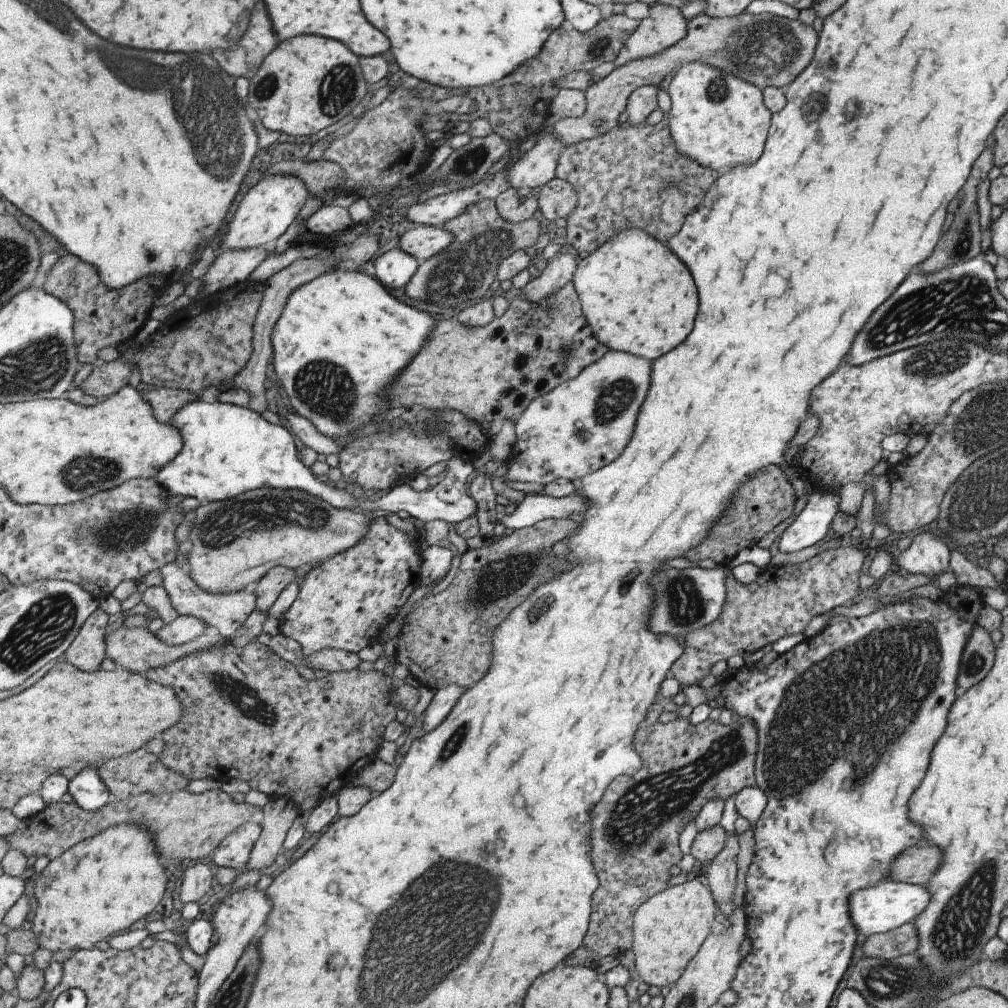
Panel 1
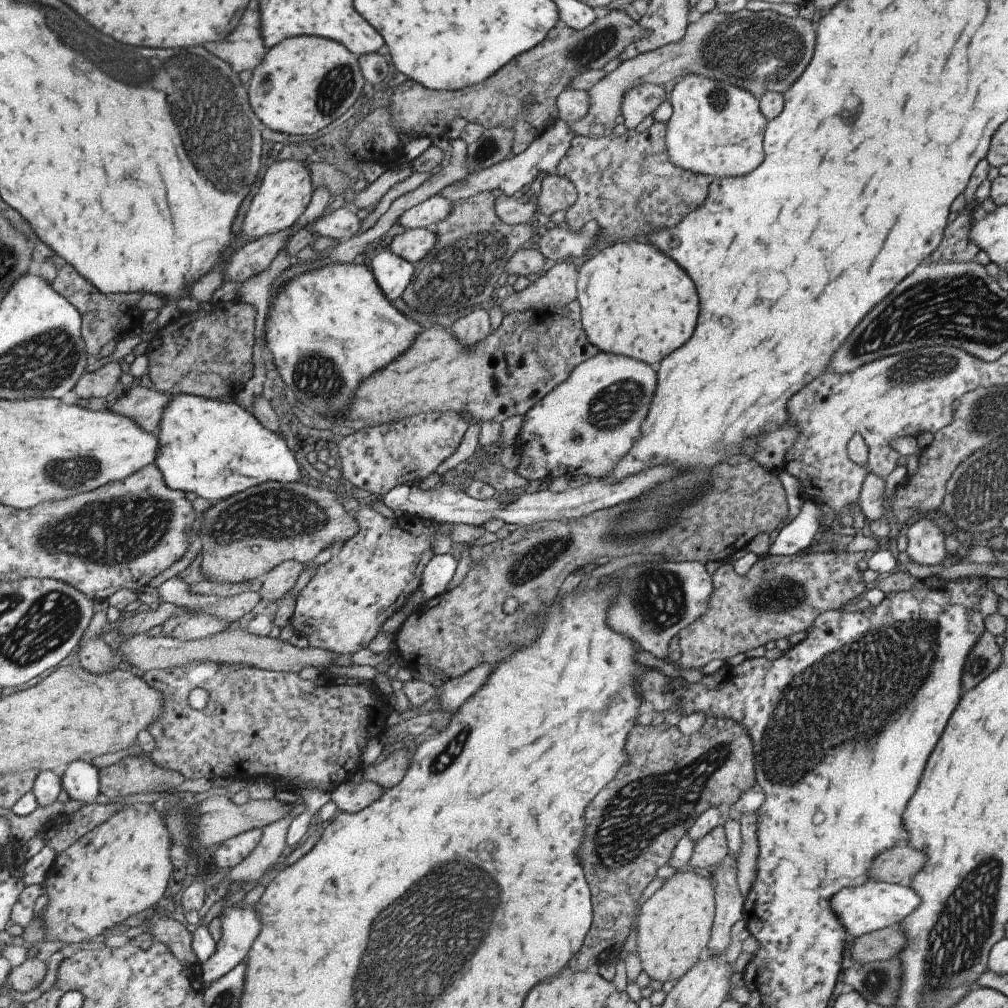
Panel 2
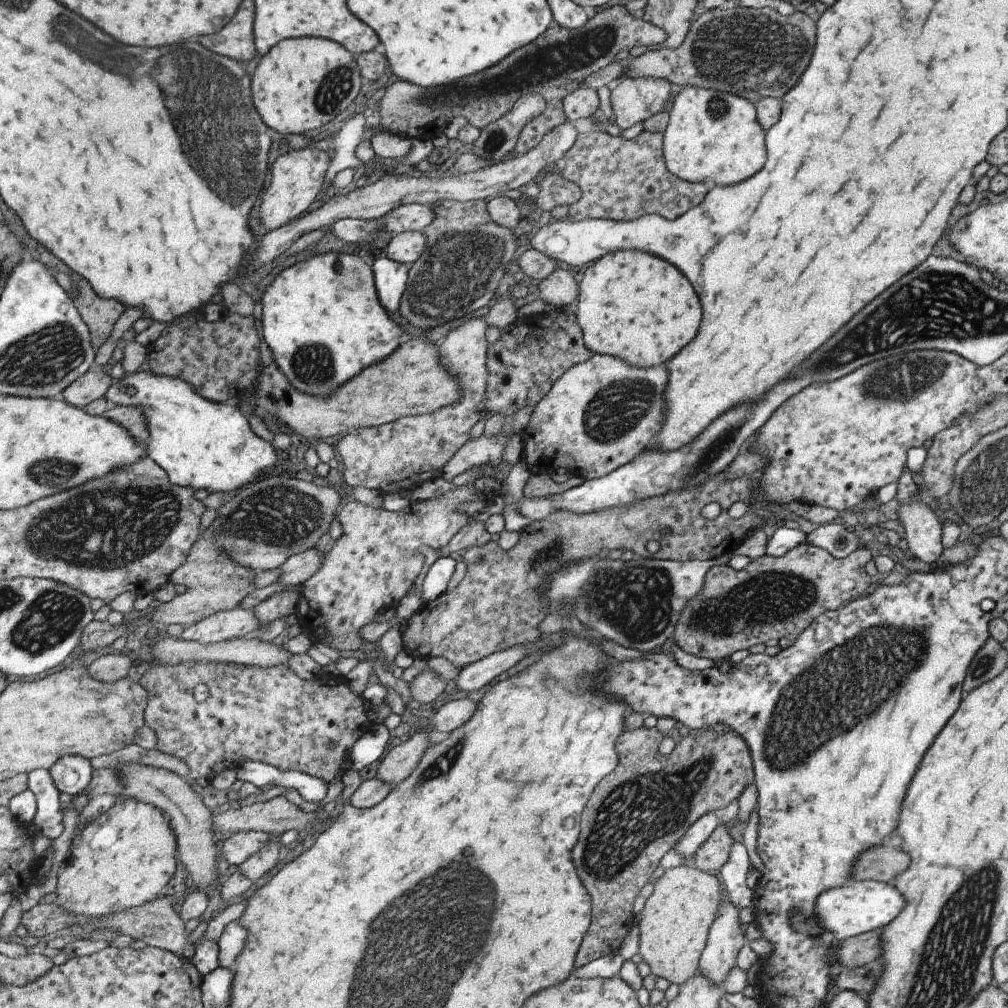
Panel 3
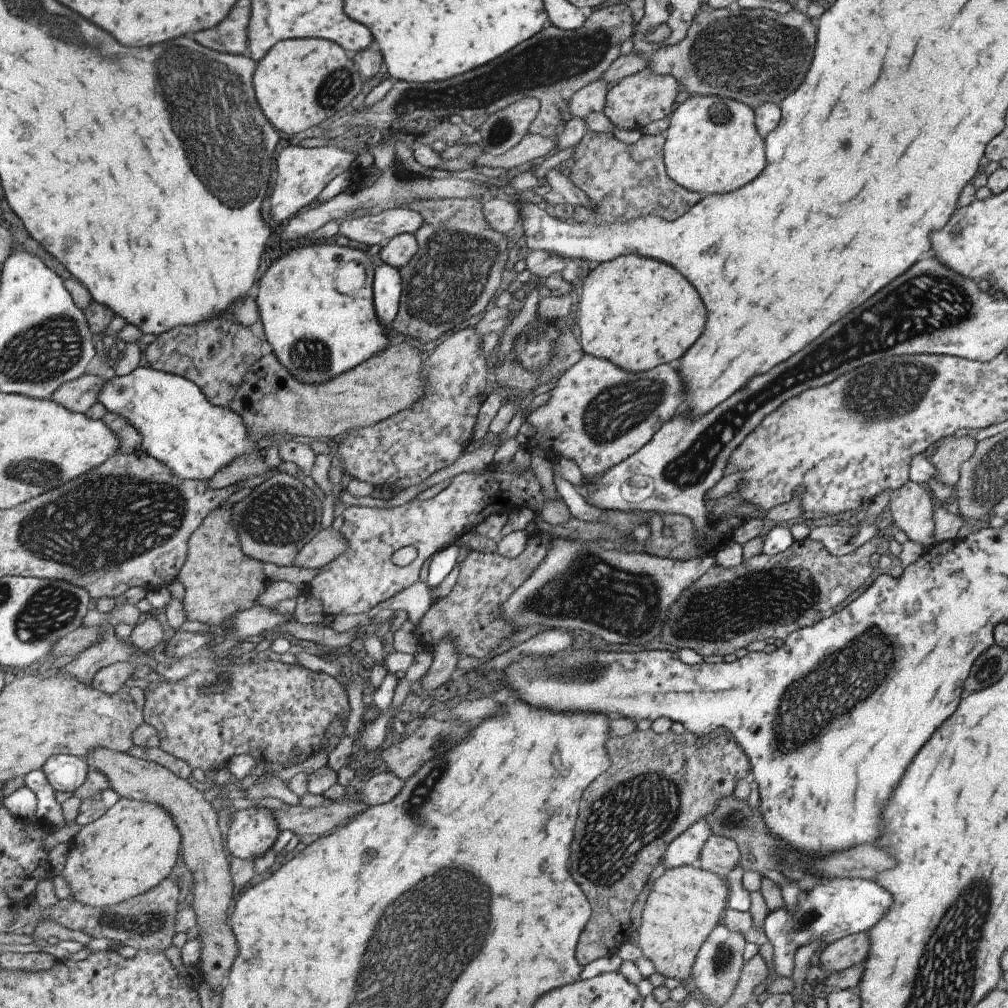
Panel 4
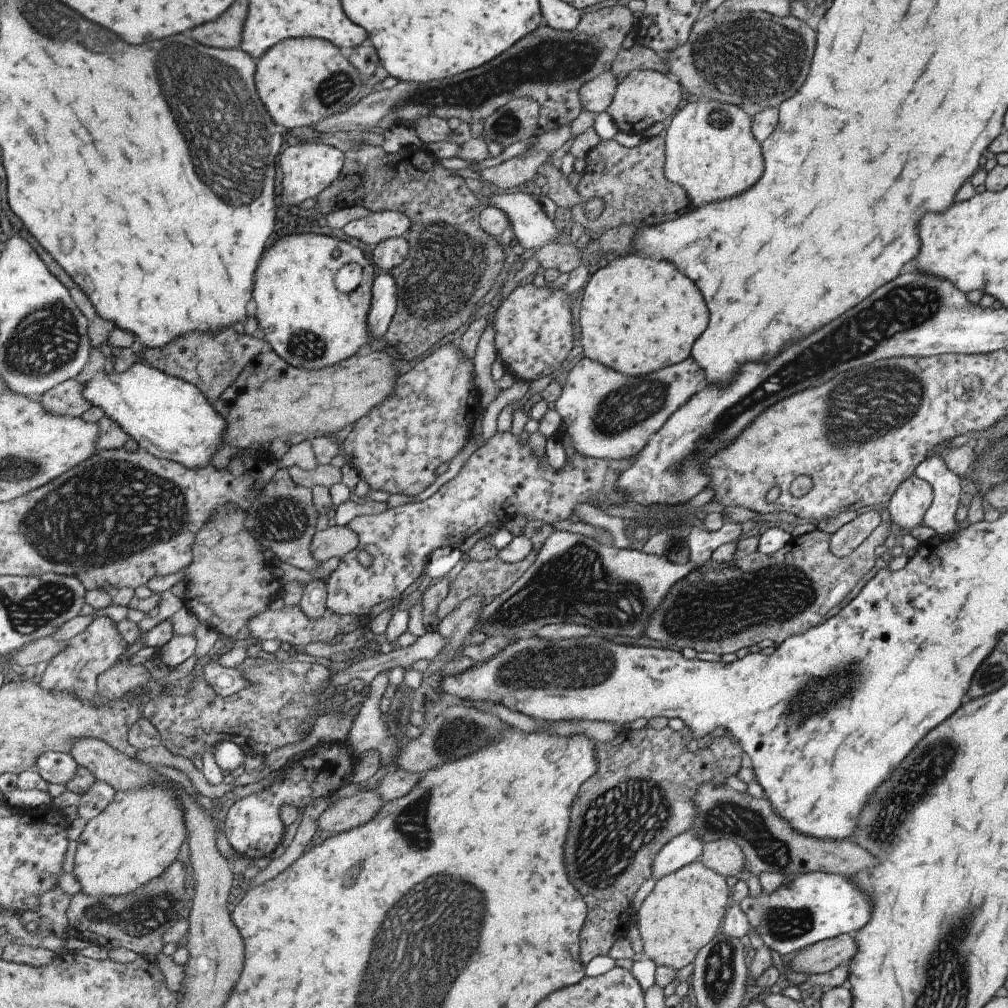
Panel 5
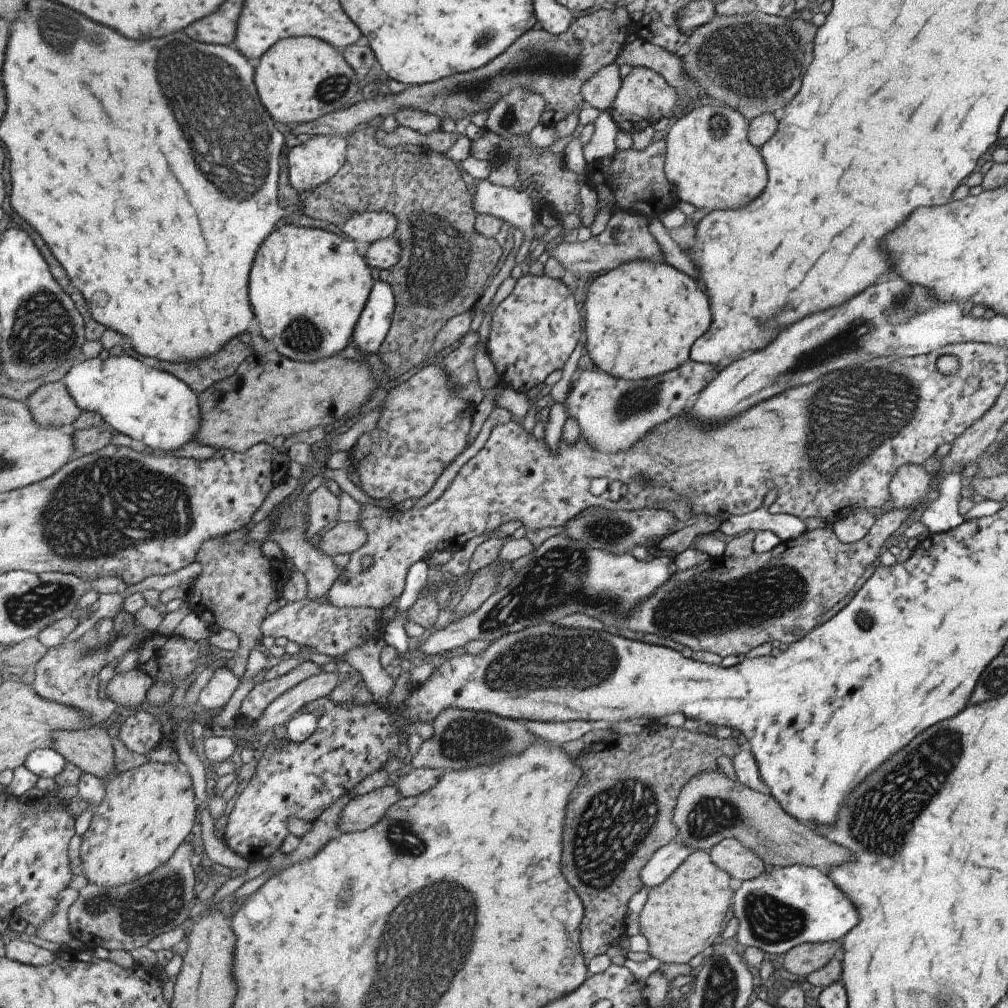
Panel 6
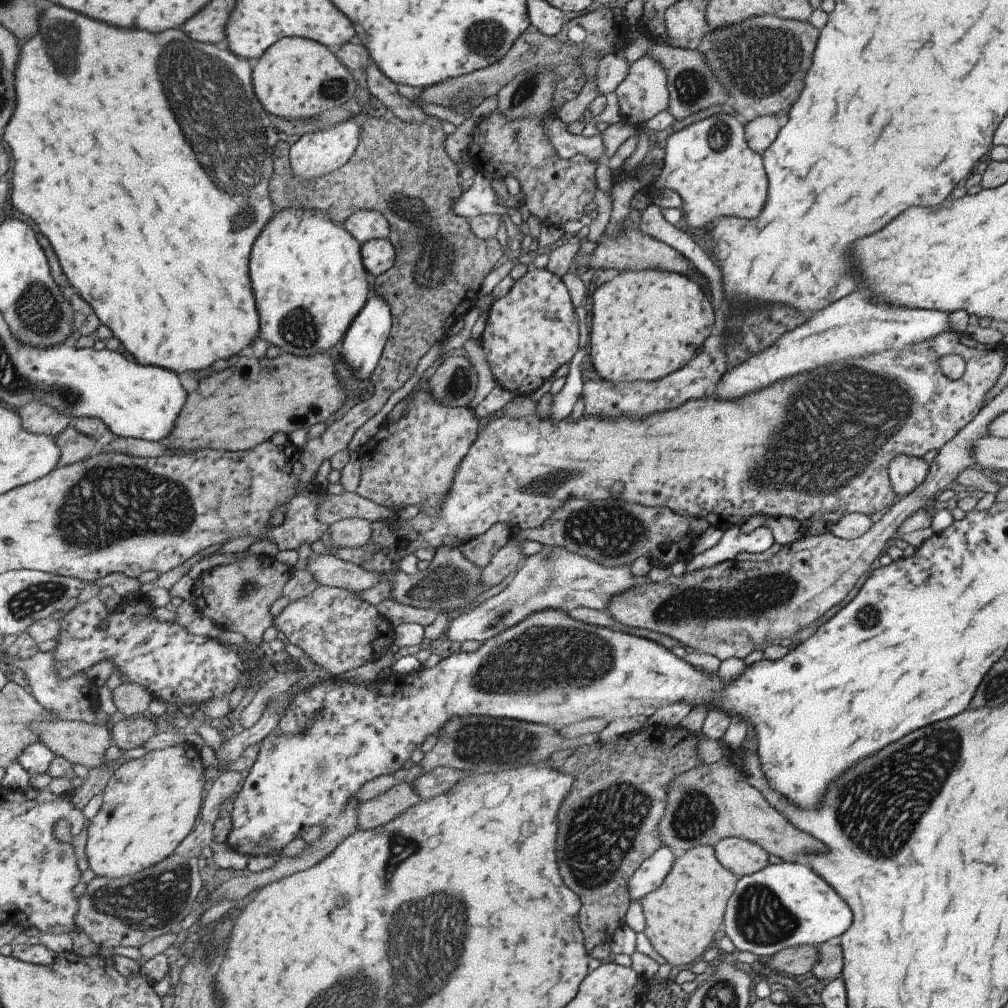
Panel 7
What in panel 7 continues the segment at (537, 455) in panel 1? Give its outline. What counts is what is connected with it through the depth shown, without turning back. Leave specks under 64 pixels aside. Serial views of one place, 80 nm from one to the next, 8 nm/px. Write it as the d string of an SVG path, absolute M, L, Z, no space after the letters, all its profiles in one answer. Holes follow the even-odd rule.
M708 336L703 341L702 349L683 368L656 381L630 383L611 383L603 380L589 380L582 384L578 398L585 400L582 416L620 417L621 415L644 417L646 414L670 409L684 400L703 396L710 387L716 385L728 370L725 354L721 350L721 338Z

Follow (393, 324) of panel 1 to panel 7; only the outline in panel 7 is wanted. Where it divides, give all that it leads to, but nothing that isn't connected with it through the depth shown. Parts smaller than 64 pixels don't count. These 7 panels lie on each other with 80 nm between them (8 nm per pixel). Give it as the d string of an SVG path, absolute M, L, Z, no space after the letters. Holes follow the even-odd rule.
M287 207L278 209L278 213L267 222L261 234L257 237L251 253L251 276L252 283L256 294L256 303L260 310L260 334L261 338L266 339L274 346L277 346L281 352L291 353L298 357L312 357L319 353L325 353L343 342L349 327L356 320L361 309L368 303L369 298L373 295L373 281L362 257L363 245L355 238L344 225L338 225L328 214L319 209L298 209L297 207Z

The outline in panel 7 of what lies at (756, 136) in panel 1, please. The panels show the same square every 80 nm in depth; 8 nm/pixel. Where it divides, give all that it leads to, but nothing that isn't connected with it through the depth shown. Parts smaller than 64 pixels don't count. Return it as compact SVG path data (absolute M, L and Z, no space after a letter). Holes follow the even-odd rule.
M721 113L687 126L668 136L663 148L662 171L654 178L654 183L632 196L629 202L631 209L643 210L650 204L653 192L668 188L679 195L682 202L680 212L685 216L687 226L691 228L708 228L721 217L739 216L749 220L761 212L767 198L767 178L761 166L761 156L747 146L744 126L737 122L735 117Z

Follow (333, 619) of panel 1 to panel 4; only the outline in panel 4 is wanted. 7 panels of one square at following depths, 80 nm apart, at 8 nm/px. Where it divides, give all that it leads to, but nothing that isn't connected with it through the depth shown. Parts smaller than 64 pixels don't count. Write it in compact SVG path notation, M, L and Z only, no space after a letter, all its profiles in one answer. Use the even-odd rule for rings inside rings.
M513 459L505 465L488 464L485 469L462 472L455 475L452 481L434 497L426 500L411 499L400 506L389 509L377 507L347 507L343 512L343 526L341 531L348 542L348 549L333 562L325 565L319 574L311 580L305 590L313 597L319 597L324 602L324 612L330 619L337 614L367 614L373 606L381 604L406 588L413 586L423 572L423 562L431 556L435 556L440 550L451 545L457 545L463 535L473 532L481 522L485 522L493 514L504 514L507 511L516 511L525 506L537 516L543 508L541 486L535 478L530 467L518 472ZM405 546L413 546L417 549L417 558L403 567L393 562L393 554Z

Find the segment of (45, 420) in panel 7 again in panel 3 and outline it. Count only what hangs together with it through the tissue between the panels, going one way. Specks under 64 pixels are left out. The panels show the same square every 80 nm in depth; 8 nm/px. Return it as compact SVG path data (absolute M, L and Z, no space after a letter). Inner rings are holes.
M91 370L69 385L61 397L69 404L84 409L92 402L105 397L113 383L115 380L111 379L109 372Z

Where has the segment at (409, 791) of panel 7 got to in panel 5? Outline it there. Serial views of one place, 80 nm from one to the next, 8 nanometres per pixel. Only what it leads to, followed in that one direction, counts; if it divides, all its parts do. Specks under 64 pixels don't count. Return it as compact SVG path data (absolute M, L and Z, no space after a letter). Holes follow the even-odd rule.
M377 789L361 791L352 797L347 797L335 802L335 804L327 808L325 812L314 821L318 823L317 828L321 830L328 830L337 834L344 833L371 822L385 804L387 804L387 802L384 801L382 794Z

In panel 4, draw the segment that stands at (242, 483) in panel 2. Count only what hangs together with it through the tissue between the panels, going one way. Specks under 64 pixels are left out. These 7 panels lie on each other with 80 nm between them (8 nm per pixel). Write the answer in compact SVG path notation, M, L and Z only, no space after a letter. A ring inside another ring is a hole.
M151 366L137 367L131 374L109 379L98 398L108 412L122 416L143 435L144 453L168 464L182 479L209 481L245 452L255 450L264 455L263 443L248 438L240 414L212 403L199 385L184 376Z

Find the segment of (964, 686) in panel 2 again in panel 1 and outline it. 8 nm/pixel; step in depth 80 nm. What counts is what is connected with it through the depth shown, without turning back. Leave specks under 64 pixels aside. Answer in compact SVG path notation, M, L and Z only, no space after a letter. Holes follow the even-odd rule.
M975 624L971 629L968 641L962 650L961 666L957 674L957 686L961 690L971 688L989 672L993 664L993 643L989 633Z

